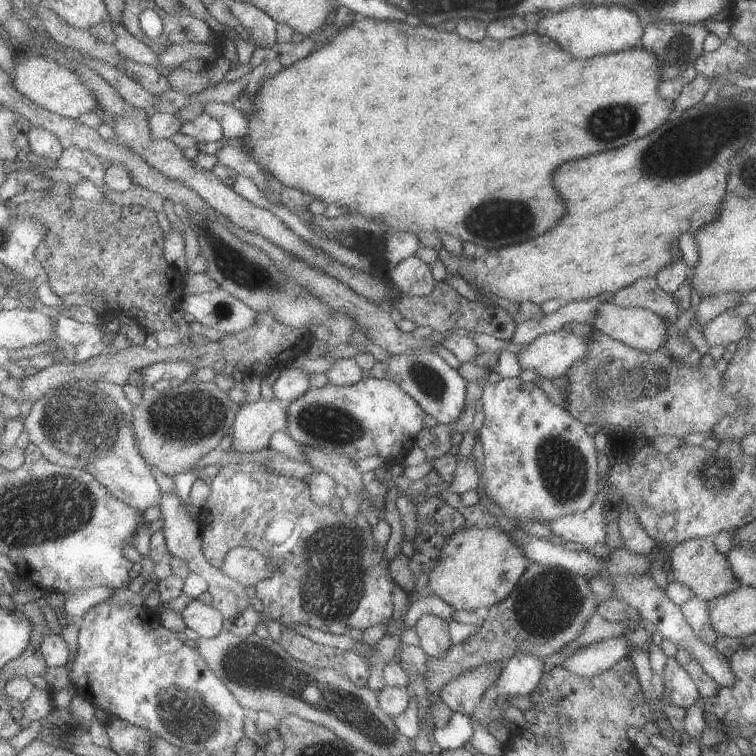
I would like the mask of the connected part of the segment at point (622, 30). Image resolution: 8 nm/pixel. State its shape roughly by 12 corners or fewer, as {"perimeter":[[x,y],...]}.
{"perimeter":[[615,4],[547,14],[533,32],[573,58],[641,46],[644,27]]}

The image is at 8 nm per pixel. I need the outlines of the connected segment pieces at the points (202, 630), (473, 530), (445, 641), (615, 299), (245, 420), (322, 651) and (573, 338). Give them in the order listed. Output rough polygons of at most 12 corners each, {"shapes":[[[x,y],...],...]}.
{"shapes":[[[191,599],[180,612],[185,625],[208,639],[224,631],[212,604]],[[501,527],[441,543],[429,590],[453,611],[499,602],[529,560]],[[422,614],[413,628],[427,657],[451,646],[447,621]],[[641,277],[605,297],[621,308],[639,307],[675,322],[671,294]],[[274,398],[239,409],[229,450],[269,448],[288,430],[288,406]],[[284,627],[278,643],[298,661],[368,687],[360,654]],[[559,329],[515,356],[522,370],[553,380],[586,353],[587,335]]]}

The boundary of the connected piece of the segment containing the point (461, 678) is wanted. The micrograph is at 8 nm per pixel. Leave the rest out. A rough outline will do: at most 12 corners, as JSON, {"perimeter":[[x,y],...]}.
{"perimeter":[[483,663],[445,683],[437,698],[468,717],[502,671]]}

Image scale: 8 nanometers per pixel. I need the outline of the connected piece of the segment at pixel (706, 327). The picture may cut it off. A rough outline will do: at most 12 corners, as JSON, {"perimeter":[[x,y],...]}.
{"perimeter":[[726,309],[702,324],[709,347],[737,342],[749,330]]}

